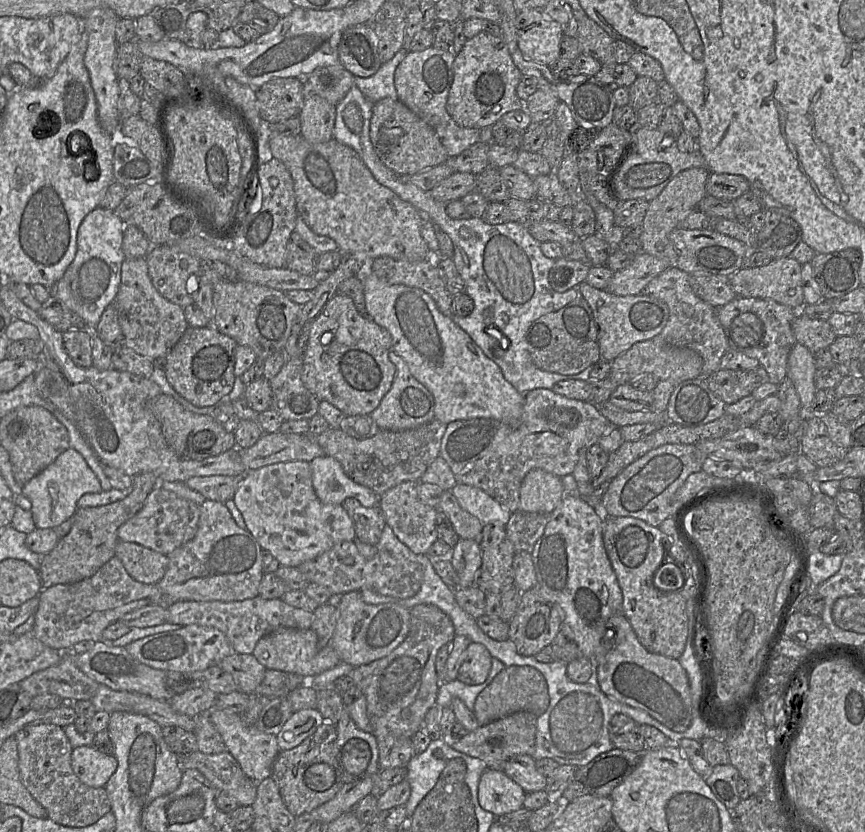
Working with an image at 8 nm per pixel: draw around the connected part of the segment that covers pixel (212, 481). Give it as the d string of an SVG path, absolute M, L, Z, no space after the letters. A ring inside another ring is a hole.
M196 476L188 479L188 488L200 493L206 499L226 503L233 499L243 476Z

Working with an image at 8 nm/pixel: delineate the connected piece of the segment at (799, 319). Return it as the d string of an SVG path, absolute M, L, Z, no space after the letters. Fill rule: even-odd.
M798 313L792 322L796 343L800 343L813 354L828 349L837 337L827 320L809 318Z

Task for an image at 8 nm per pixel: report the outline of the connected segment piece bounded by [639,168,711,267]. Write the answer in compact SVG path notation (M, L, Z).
M690 168L677 174L662 190L649 202L646 215L641 224L642 233L639 237L641 252L648 253L669 262L669 266L676 266L677 254L670 241L670 234L680 227L681 222L695 209L699 202L707 195L706 182L710 176L706 168Z

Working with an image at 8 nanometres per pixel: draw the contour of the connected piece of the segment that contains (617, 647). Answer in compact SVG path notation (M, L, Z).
M615 614L606 624L606 632L594 655L594 680L607 696L640 709L675 732L684 732L692 720L692 699L688 674L678 659L649 652L638 640L626 616Z

